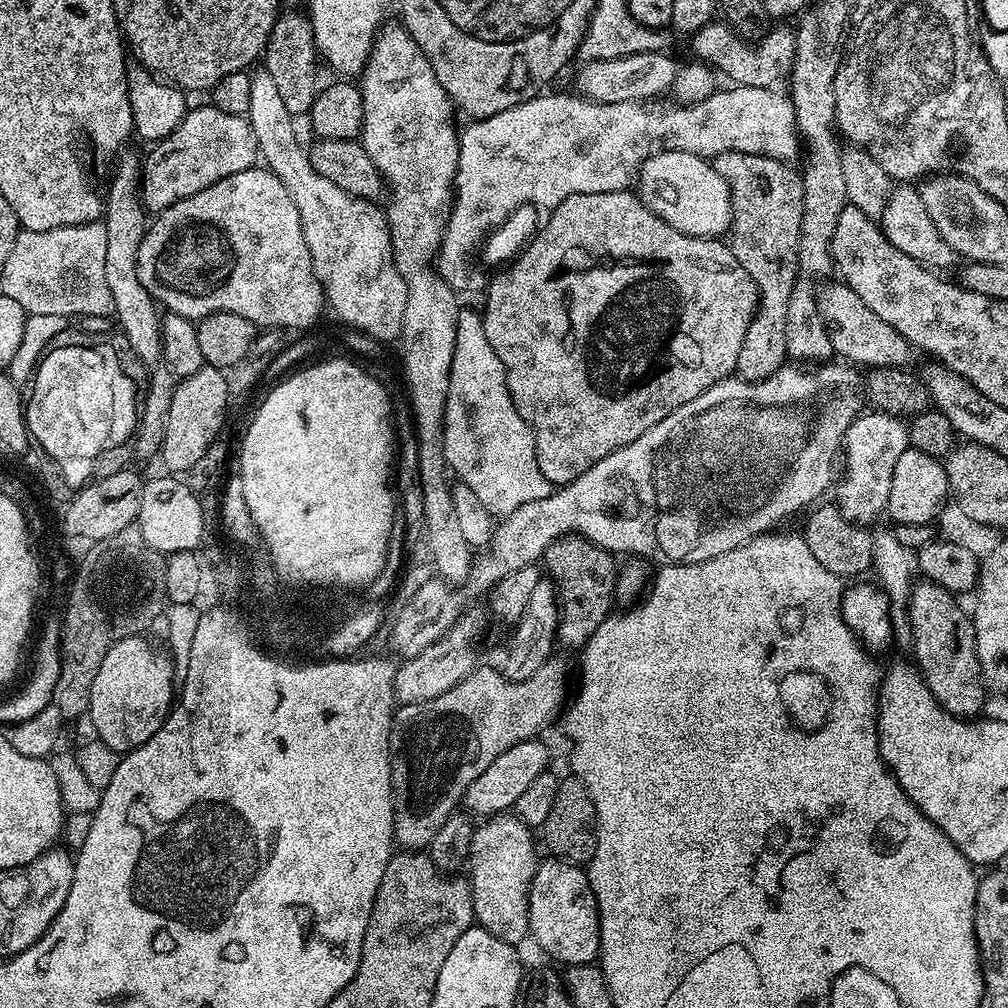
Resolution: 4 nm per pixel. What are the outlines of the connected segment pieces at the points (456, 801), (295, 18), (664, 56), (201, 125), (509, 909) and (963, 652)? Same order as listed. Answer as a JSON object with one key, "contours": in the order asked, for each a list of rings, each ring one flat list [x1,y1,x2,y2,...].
{"contours":[[[549,658,530,678,514,682,503,671,477,666,464,680,452,689,429,701,405,704,395,709,392,729,388,731,390,758,392,759,392,801,394,802,395,843,404,850,424,850,442,830,442,822,457,811,464,799,464,791,510,746,526,742,541,735,540,731,561,715,568,696,568,676,556,658]],[[281,11,270,30,268,44,262,53,262,64,274,77,274,82,278,86,278,95,282,98,286,110,294,118,303,117,312,109,318,91,316,60,318,61,318,53,314,42,314,30,307,15,303,11]],[[667,51,643,52,630,54,622,58,606,58,605,60,590,60,583,65,584,69,576,76,579,95,598,102,628,102,639,100,651,101,652,96,660,96,671,89,676,83,678,63]],[[204,102,201,108,189,107,184,120,168,137,159,141,156,148,142,160,140,198,149,213,166,210,174,202,184,200,238,170,253,167,258,160,258,149,252,124,243,116,226,114]],[[497,814,491,818,483,821,484,825,477,827,472,833,472,845,468,851,468,859,466,861,466,879,472,886,472,914,475,923,481,928,485,928,490,934,494,934,494,938,502,938,502,942,507,944,519,945,520,940,528,940,530,933,528,931,528,891,532,885,532,879,536,873,536,866,538,863,538,855,536,856,536,844,532,841,534,836,533,829,529,828,527,824,521,822,520,817,515,814]],[[927,582,913,583,906,605,906,624,912,627,912,648,916,651,915,667,923,676,930,694,946,711,961,718,976,718,984,708,986,685,980,675,976,653,976,631,971,615,957,597,942,586]]]}

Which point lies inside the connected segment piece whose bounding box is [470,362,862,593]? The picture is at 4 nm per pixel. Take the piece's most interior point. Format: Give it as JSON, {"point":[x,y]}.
{"point":[727,466]}

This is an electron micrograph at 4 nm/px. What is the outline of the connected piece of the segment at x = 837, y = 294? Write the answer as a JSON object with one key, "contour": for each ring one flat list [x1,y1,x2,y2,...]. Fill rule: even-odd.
{"contour":[[843,282,828,284,816,293,818,310,822,310,822,322,826,322,826,330,830,334,832,351,841,361,852,366,865,364,868,370,875,368,901,368,908,366,914,355,914,349,902,334,890,322,882,322,854,290]]}

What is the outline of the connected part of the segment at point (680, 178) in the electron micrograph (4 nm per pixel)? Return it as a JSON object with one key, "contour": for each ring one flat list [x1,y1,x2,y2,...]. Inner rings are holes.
{"contour":[[682,150,654,154,640,167,639,184,640,201,682,234,720,238,731,229,732,195,722,174,703,156]]}

